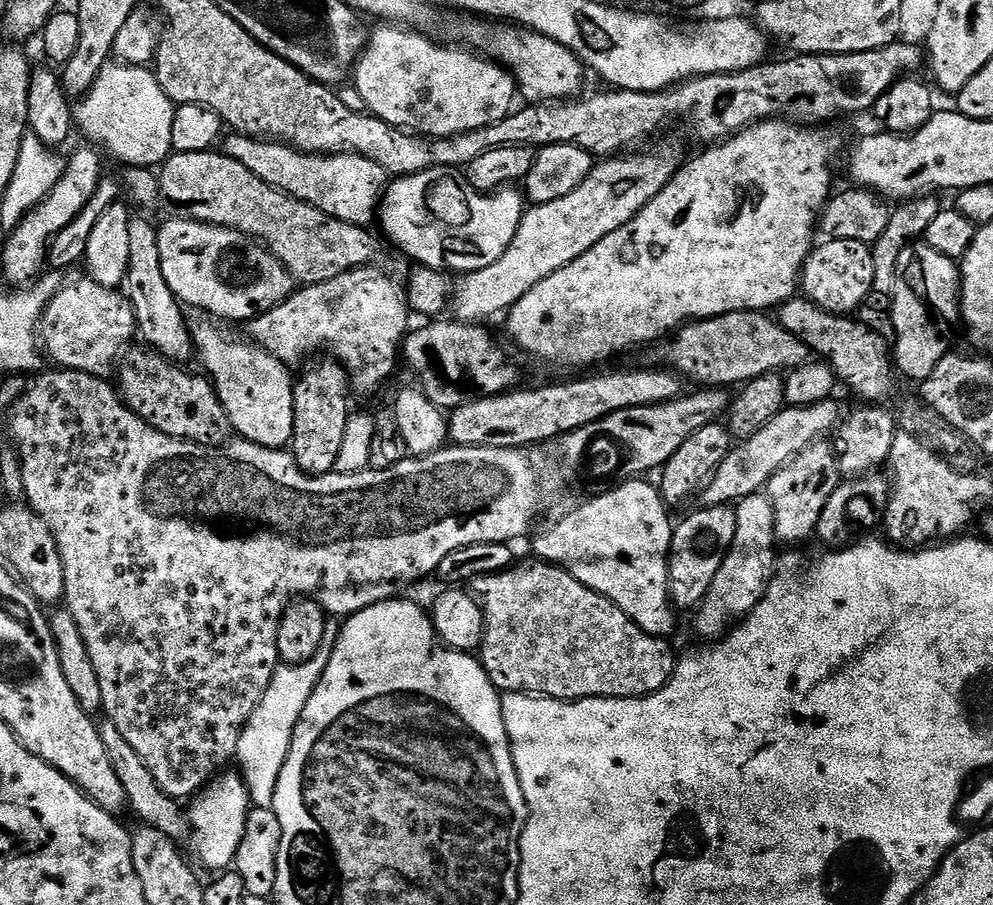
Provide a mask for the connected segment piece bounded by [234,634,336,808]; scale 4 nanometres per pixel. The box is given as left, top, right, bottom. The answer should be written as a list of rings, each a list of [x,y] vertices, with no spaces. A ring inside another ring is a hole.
[[[326,635],[322,638],[322,646],[318,654],[314,654],[314,658],[301,664],[280,664],[270,678],[270,686],[262,702],[258,702],[254,714],[246,722],[238,738],[234,760],[235,763],[240,763],[239,771],[242,773],[242,784],[246,789],[247,799],[257,808],[271,808],[274,802],[278,778],[288,757],[294,730],[298,726],[302,710],[306,710],[306,702],[310,702],[310,694],[314,694],[326,670],[334,645],[336,636]]]

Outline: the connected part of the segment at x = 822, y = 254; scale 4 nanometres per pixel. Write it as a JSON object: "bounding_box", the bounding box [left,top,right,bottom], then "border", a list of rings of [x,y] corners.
{"bounding_box":[802,239,874,314],"border":[[[825,239],[824,245],[813,247],[804,266],[802,292],[820,308],[837,314],[852,314],[868,299],[874,282],[874,258],[869,245],[862,242],[838,242]]]}

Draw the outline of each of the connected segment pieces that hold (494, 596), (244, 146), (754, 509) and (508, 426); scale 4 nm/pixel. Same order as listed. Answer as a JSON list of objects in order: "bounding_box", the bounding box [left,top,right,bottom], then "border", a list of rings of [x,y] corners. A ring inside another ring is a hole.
[{"bounding_box":[470,558,678,700],"border":[[[539,558],[533,559],[533,564],[520,564],[496,573],[494,576],[480,576],[471,581],[470,588],[477,597],[482,598],[484,605],[484,641],[478,653],[480,664],[486,670],[490,682],[501,693],[527,692],[537,696],[547,696],[550,700],[585,700],[586,698],[618,698],[625,700],[631,696],[649,696],[658,690],[662,690],[668,684],[668,680],[676,670],[678,652],[668,645],[669,641],[663,636],[651,636],[640,629],[630,617],[625,614],[608,597],[590,590],[578,578],[574,578],[565,568],[559,564],[549,564]]]},{"bounding_box":[222,134,390,226],"border":[[[239,134],[229,137],[222,144],[224,155],[234,158],[234,162],[242,162],[250,174],[258,174],[262,182],[274,186],[279,192],[306,202],[342,222],[368,226],[371,220],[373,223],[377,219],[384,189],[390,183],[388,173],[378,166],[378,162],[370,162],[370,158],[355,154],[309,154],[263,138]]]},{"bounding_box":[694,491,778,642],"border":[[[759,491],[739,501],[735,505],[735,510],[738,526],[734,530],[734,542],[718,569],[718,574],[714,574],[710,590],[706,590],[706,598],[694,612],[696,632],[704,642],[712,642],[727,636],[735,625],[751,614],[760,599],[768,593],[768,587],[772,585],[778,572],[778,541],[774,530],[772,501],[763,491]]]},{"bounding_box":[447,368,685,448],"border":[[[632,368],[629,372],[604,372],[601,376],[584,374],[581,380],[568,380],[565,384],[548,384],[537,392],[509,390],[491,398],[477,398],[455,409],[447,417],[450,440],[453,445],[469,448],[526,448],[544,444],[547,440],[559,441],[567,432],[579,428],[592,428],[610,414],[638,406],[654,406],[670,402],[685,391],[685,381],[675,371],[663,368]]]}]

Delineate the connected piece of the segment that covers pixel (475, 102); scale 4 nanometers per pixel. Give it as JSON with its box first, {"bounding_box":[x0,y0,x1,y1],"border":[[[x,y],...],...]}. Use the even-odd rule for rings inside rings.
{"bounding_box":[354,26,518,138],"border":[[[380,26],[377,32],[371,33],[368,47],[356,63],[354,87],[371,115],[390,126],[425,138],[451,138],[494,126],[513,111],[512,103],[518,100],[516,82],[507,68],[464,48],[435,44],[428,34],[407,26]]]}

